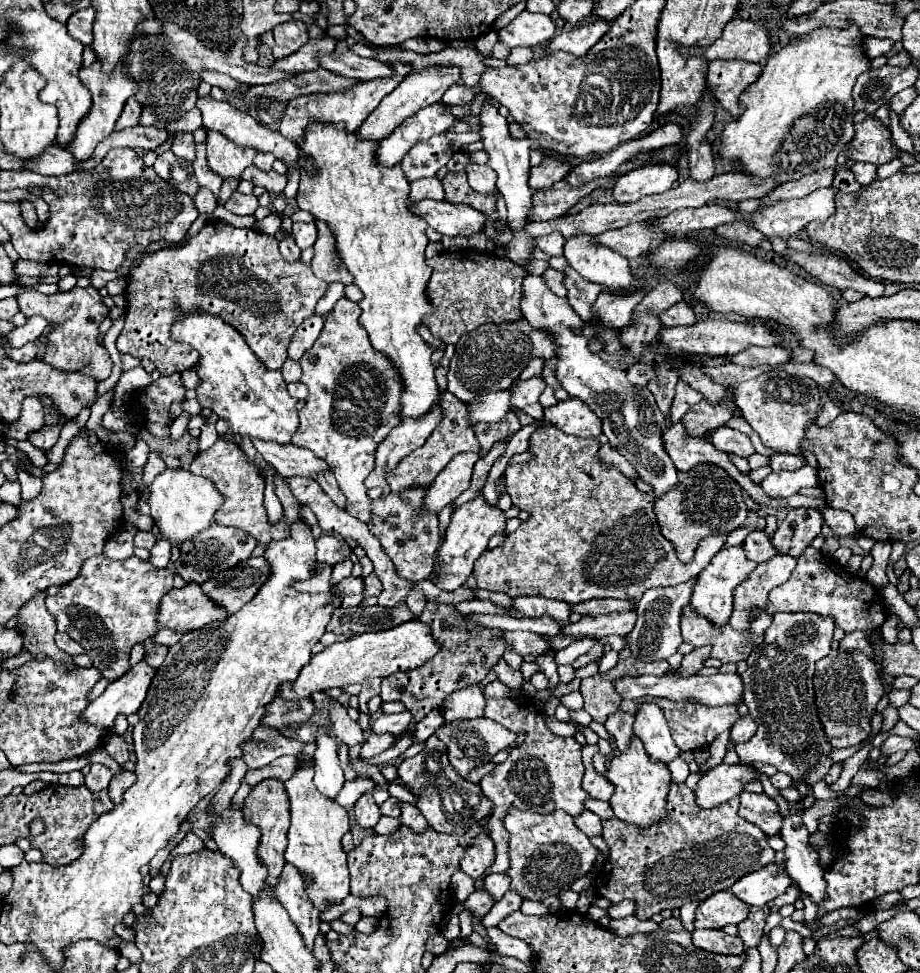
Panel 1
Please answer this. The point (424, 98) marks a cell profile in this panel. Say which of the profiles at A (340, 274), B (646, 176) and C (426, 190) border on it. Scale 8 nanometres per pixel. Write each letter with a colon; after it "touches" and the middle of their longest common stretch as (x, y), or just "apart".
A: apart
B: apart
C: apart

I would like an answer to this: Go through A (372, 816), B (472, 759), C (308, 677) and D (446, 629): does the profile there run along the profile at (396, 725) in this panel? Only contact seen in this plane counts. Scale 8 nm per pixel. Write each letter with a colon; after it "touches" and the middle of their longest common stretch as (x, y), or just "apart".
A: apart
B: apart
C: apart
D: touches (408, 724)

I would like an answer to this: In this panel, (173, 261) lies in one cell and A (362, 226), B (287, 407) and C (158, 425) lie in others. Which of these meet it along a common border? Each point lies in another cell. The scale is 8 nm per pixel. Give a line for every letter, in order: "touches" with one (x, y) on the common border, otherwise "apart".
A: apart
B: touches (226, 323)
C: touches (171, 374)

